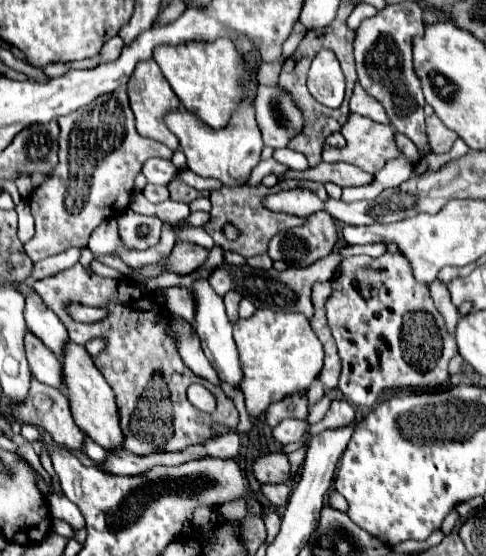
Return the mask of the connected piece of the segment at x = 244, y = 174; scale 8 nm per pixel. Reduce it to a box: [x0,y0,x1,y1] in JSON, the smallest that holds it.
[164,98,264,186]

